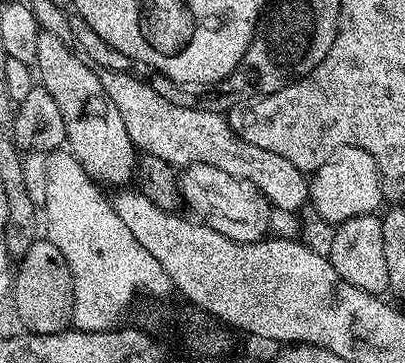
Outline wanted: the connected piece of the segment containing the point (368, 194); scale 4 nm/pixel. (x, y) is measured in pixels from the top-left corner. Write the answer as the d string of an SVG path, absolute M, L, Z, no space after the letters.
M344 145L342 149L332 150L318 169L312 170L309 177L308 204L333 227L347 219L367 217L376 214L377 204L382 204L380 174L375 159L359 147Z

